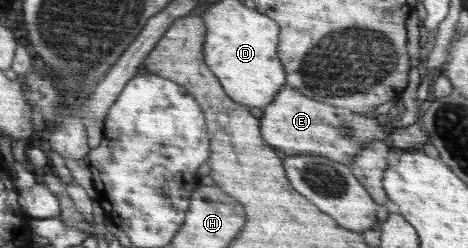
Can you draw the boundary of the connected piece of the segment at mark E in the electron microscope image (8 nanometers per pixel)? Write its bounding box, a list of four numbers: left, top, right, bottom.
[262,84,388,165]

